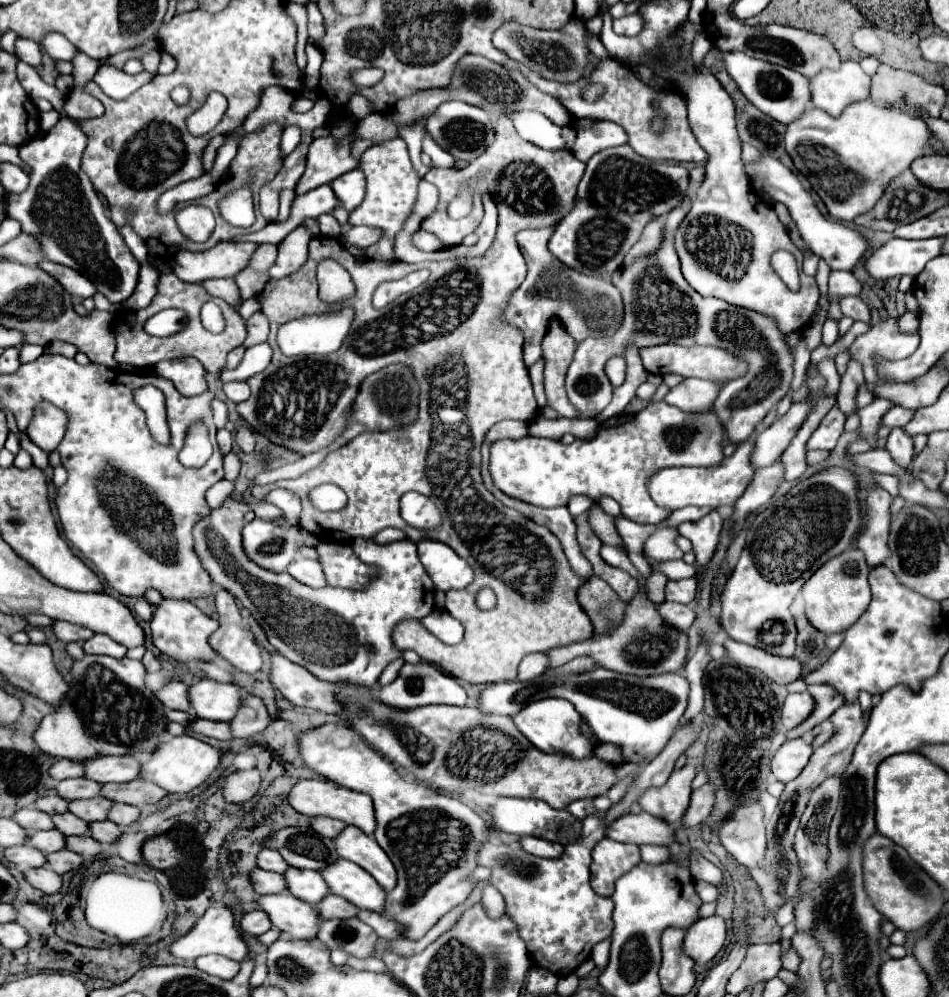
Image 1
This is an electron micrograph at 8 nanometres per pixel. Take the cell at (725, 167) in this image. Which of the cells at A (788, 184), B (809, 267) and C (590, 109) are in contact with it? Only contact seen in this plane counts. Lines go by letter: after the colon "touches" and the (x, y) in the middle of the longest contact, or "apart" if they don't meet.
A: touches (746, 174)
B: touches (802, 267)
C: touches (690, 126)

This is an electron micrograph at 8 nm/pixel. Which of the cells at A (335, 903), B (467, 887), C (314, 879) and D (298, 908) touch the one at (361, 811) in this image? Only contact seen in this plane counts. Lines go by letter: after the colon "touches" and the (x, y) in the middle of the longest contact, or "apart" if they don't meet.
A: apart
B: touches (359, 792)
C: apart
D: apart

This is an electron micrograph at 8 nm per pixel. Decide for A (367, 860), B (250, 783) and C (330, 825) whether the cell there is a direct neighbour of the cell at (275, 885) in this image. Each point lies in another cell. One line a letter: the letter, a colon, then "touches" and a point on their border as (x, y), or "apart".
A: apart
B: apart
C: apart

